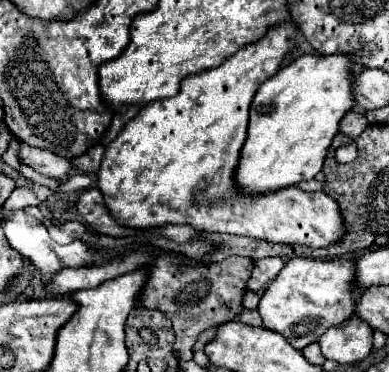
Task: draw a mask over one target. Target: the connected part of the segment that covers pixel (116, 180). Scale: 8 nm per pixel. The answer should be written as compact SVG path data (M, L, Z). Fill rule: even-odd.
M284 23L270 27L264 37L238 49L238 53L224 59L218 67L188 75L182 81L178 95L170 99L152 101L140 109L140 113L128 121L122 133L106 147L100 171L98 187L104 193L106 205L122 225L132 229L150 229L166 223L192 225L208 233L232 233L264 239L270 243L330 247L340 243L346 235L346 221L336 199L324 191L302 191L298 187L270 193L268 197L244 197L236 193L232 173L236 169L238 153L246 141L248 109L260 83L278 73L284 57L294 49L296 25Z

